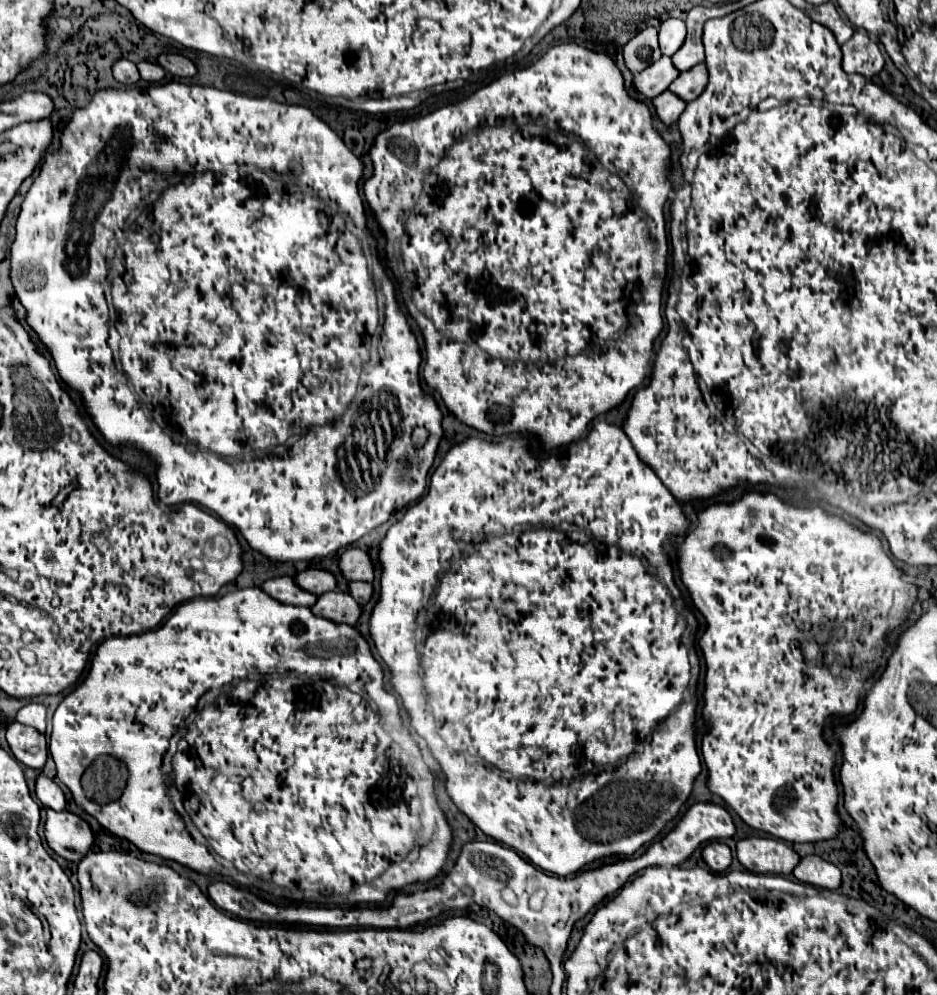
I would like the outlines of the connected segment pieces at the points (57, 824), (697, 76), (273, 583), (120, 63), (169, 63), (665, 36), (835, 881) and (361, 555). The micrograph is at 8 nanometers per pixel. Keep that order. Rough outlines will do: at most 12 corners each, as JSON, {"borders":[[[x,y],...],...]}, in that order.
{"borders":[[[47,810],[45,838],[67,862],[95,844],[91,826],[67,810]],[[705,62],[679,74],[669,86],[685,102],[707,88]],[[291,576],[271,578],[261,586],[283,604],[313,606],[317,596]],[[129,60],[113,64],[113,76],[127,88],[141,80],[137,66]],[[161,54],[165,72],[179,78],[197,74],[197,66],[181,54]],[[665,20],[659,46],[673,56],[685,40],[683,20]],[[803,856],[793,876],[815,888],[837,890],[841,872],[819,856]],[[347,550],[339,560],[347,580],[373,582],[375,568],[369,552]]]}

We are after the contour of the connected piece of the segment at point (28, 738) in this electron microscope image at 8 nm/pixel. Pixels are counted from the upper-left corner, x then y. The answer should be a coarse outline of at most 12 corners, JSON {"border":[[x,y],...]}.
{"border":[[13,722],[7,742],[13,756],[43,768],[47,740],[35,728]]}

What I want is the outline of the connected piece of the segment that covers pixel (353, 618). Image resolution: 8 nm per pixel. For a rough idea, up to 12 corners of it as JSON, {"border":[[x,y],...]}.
{"border":[[347,592],[321,594],[317,616],[355,626],[363,608]]}

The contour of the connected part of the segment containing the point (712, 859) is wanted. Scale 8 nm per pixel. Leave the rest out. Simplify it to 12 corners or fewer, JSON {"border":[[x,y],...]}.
{"border":[[723,842],[703,848],[703,860],[713,872],[725,872],[731,850]]}

